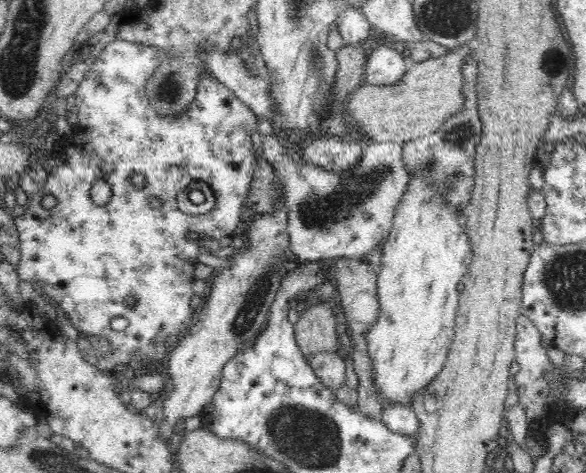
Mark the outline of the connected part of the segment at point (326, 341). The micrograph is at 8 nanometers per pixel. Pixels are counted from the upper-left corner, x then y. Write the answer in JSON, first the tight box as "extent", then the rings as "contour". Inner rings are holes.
{"extent":[293,302,346,362],"contour":[[[322,302],[312,304],[302,313],[293,328],[296,342],[306,362],[315,354],[346,350],[340,344],[340,337],[336,332],[338,320],[339,318],[332,314],[332,308]]]}

